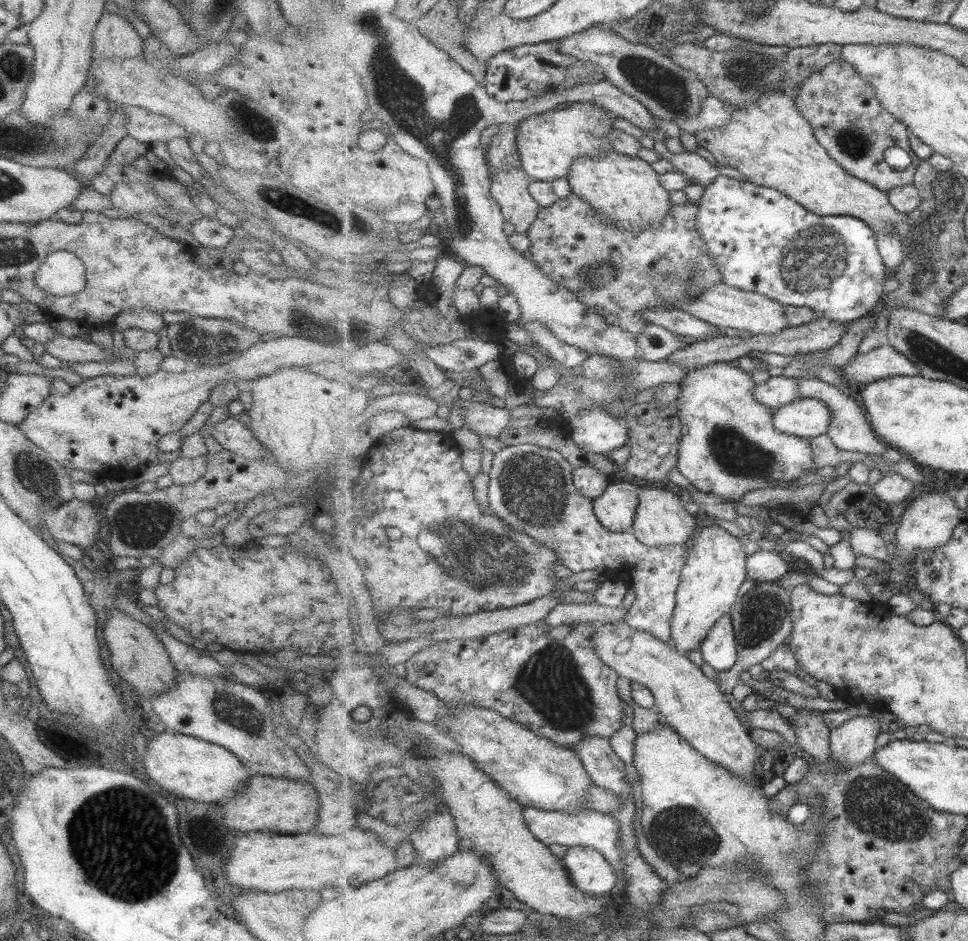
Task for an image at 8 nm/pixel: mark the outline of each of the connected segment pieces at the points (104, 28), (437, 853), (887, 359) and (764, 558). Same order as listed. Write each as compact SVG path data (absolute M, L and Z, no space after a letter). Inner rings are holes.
M103 12L92 32L91 48L95 57L133 58L142 55L143 44L123 16Z
M435 811L432 817L427 817L418 826L417 832L413 832L411 842L418 850L417 864L425 865L425 868L433 868L433 865L447 860L449 856L457 852L457 849L461 848L456 820L451 812Z
M889 344L880 346L867 354L858 352L847 366L843 366L843 374L846 381L850 384L850 387L860 389L870 382L875 382L876 380L881 380L887 377L917 376L920 374L920 370L908 356L905 356L893 345Z
M759 550L748 556L748 576L755 582L776 583L789 572L788 562L785 562L775 551Z

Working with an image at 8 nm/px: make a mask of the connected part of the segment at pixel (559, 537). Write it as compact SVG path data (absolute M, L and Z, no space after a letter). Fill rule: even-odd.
M517 444L508 446L495 453L495 460L487 473L490 476L488 485L488 502L492 512L501 517L517 532L523 532L531 538L535 538L555 551L561 560L561 564L571 571L595 570L595 568L609 568L609 570L621 570L623 576L618 578L631 578L645 582L631 582L631 588L637 591L637 600L629 609L624 618L631 626L643 632L650 632L654 637L665 641L675 648L672 642L672 618L676 607L676 592L680 587L681 575L684 566L688 563L692 550L689 546L661 546L661 548L649 548L637 539L635 533L611 532L601 524L594 512L594 499L585 496L574 483L575 468L563 457L562 452L543 448L533 444Z

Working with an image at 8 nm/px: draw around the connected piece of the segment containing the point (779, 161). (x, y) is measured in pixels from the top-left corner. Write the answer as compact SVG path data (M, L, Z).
M769 89L757 100L749 101L744 107L726 104L732 113L725 126L719 128L706 128L694 134L697 144L705 148L722 166L736 168L744 175L744 180L774 188L785 196L800 203L809 212L819 216L849 215L864 220L876 233L889 229L900 234L904 242L910 237L913 222L905 221L906 214L897 212L891 205L889 191L883 191L856 176L851 176L829 153L815 136L812 124L803 116L797 106L795 92L776 91Z

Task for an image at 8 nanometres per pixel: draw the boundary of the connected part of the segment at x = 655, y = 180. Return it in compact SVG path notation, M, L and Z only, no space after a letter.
M617 151L600 157L578 156L569 167L568 182L571 192L591 203L597 212L607 215L612 223L626 229L652 227L673 208L669 191L661 186L659 174L651 168L651 163Z

